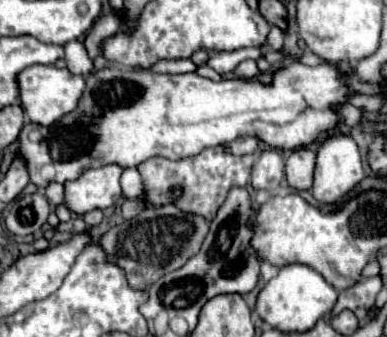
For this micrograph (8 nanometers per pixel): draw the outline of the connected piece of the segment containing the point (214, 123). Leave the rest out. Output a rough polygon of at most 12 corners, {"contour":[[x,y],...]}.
{"contour":[[93,70],[77,110],[17,154],[37,188],[341,124],[341,70],[271,84]]}

